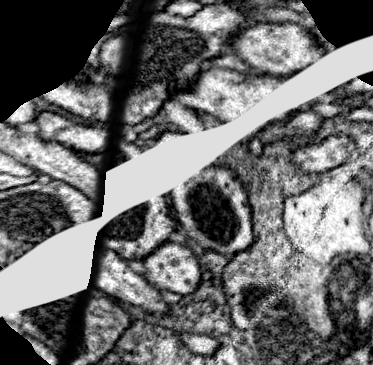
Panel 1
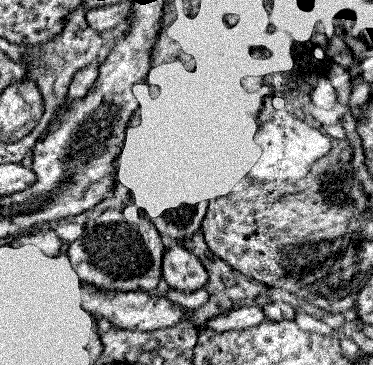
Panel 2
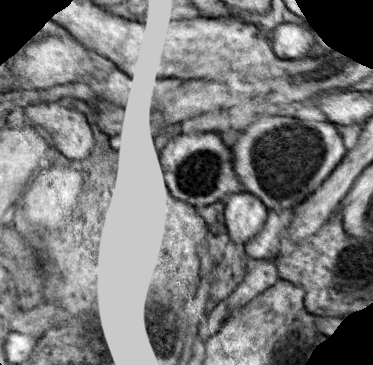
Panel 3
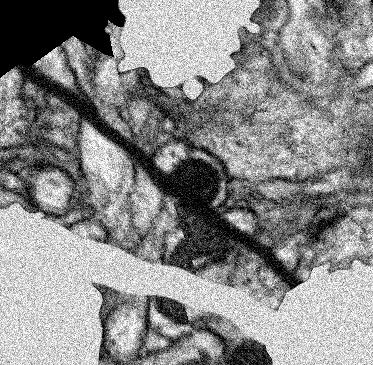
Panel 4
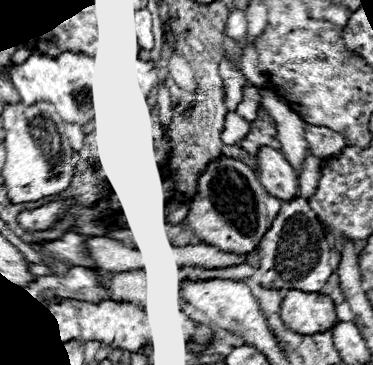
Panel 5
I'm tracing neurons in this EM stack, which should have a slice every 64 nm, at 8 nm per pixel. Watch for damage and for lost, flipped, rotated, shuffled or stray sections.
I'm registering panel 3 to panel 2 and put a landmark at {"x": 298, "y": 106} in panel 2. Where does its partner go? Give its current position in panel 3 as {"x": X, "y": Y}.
{"x": 20, "y": 169}

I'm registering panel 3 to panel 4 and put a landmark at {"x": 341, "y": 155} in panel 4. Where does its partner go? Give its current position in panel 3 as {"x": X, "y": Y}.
{"x": 169, "y": 306}

